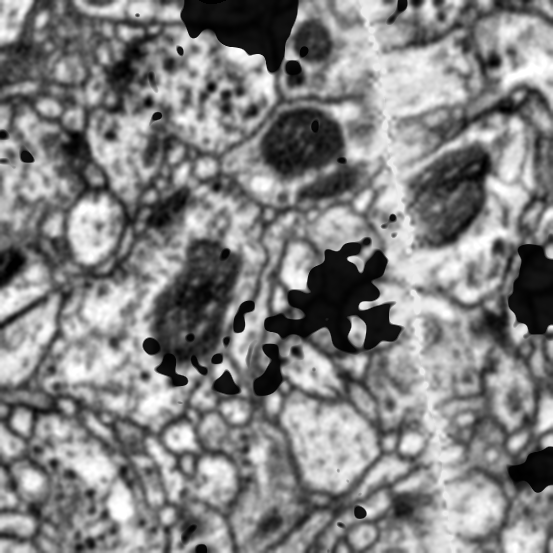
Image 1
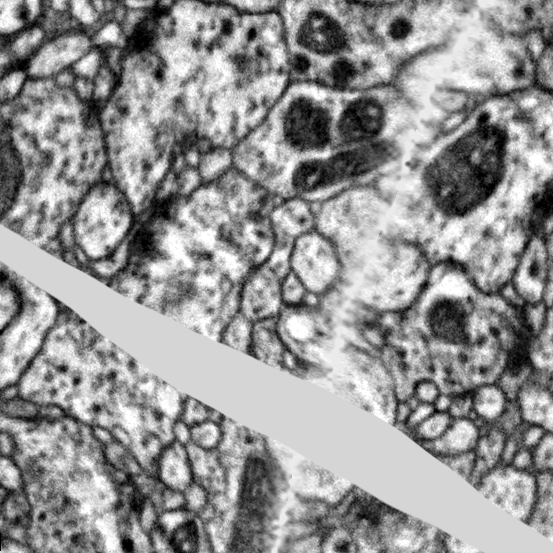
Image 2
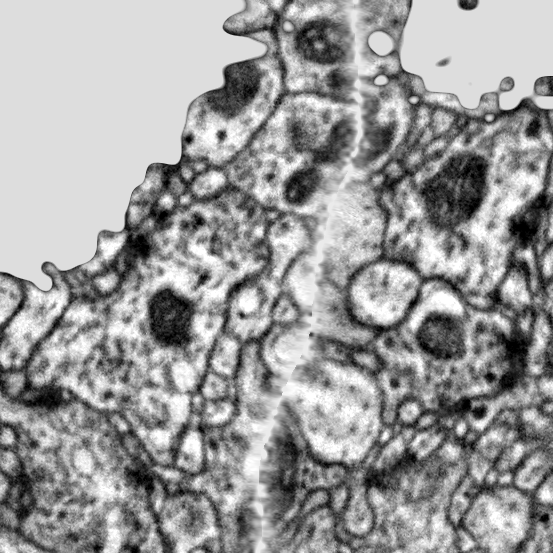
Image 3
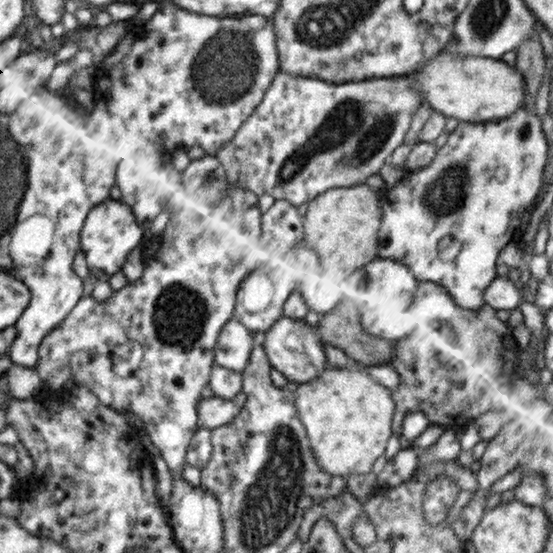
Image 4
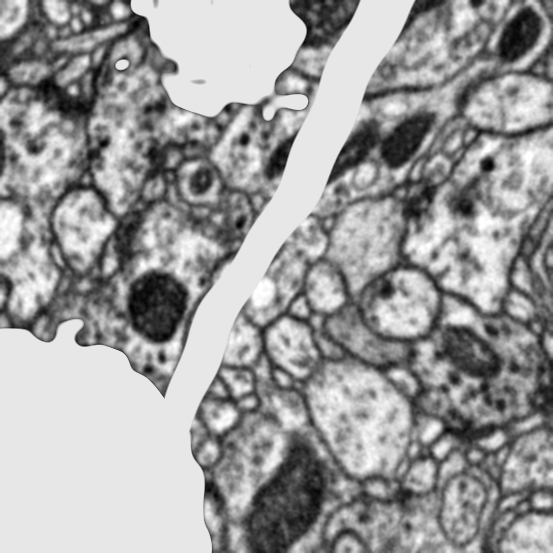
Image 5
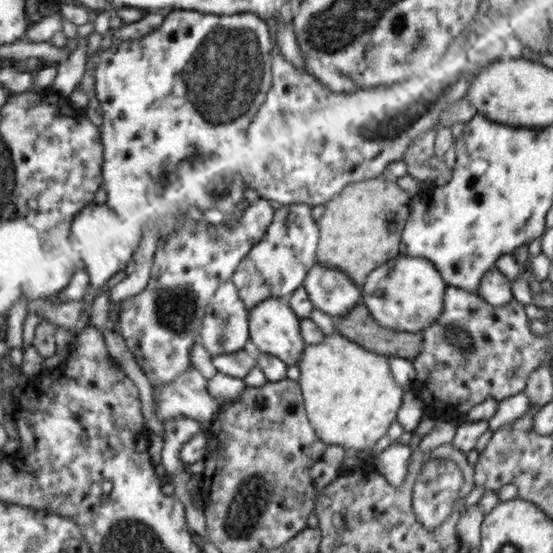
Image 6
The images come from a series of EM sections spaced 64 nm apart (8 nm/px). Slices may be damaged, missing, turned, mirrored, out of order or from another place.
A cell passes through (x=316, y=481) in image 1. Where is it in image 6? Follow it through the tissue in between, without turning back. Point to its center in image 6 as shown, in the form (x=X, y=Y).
(x=350, y=395)

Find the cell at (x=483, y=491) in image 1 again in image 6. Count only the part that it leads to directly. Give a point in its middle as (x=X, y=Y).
(x=517, y=540)

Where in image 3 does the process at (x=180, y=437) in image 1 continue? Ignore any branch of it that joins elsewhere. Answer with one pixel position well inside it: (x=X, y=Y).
(x=190, y=458)

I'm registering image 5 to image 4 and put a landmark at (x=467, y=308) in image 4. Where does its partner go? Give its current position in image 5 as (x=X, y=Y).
(x=494, y=321)

